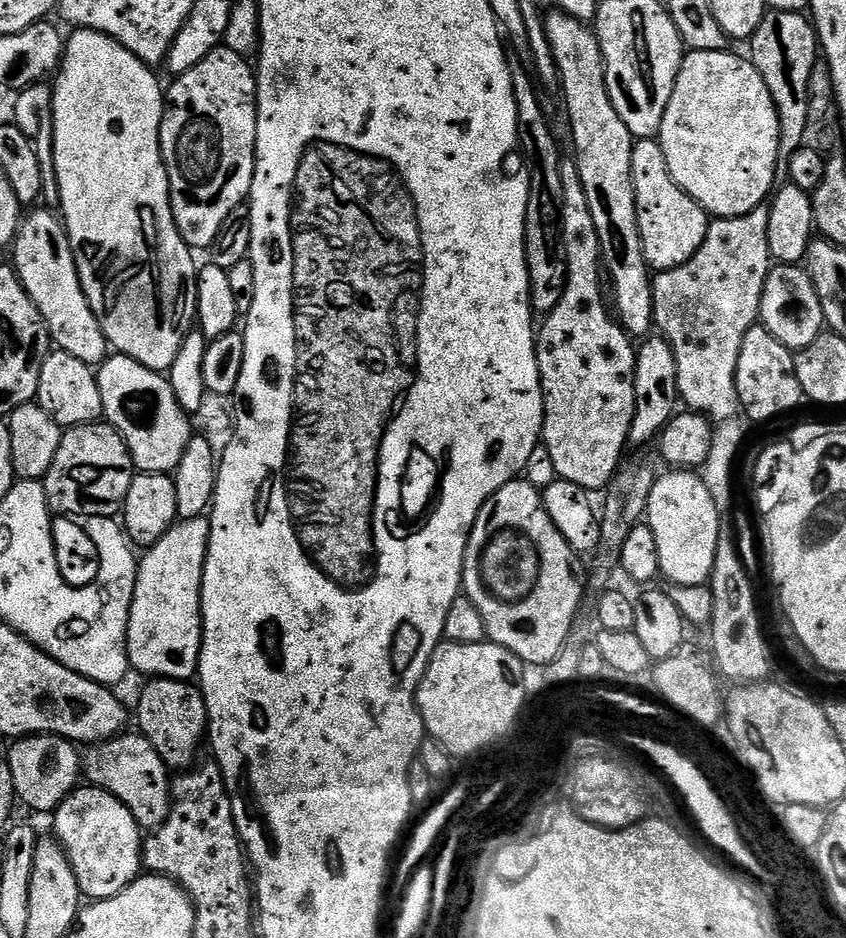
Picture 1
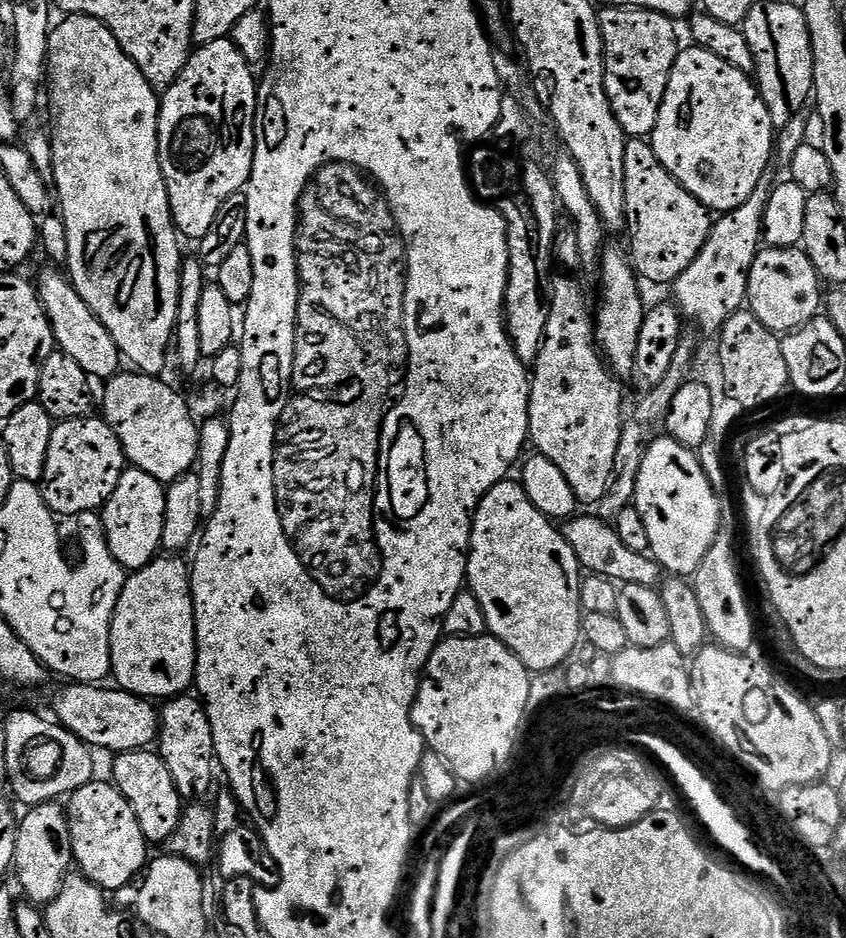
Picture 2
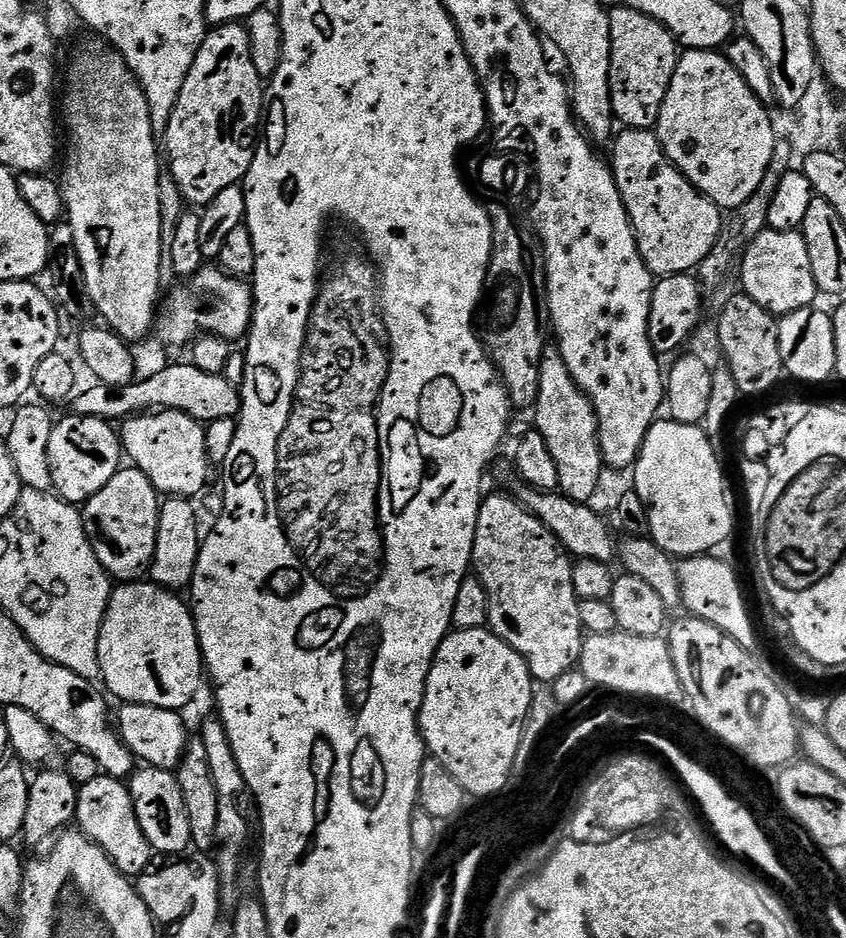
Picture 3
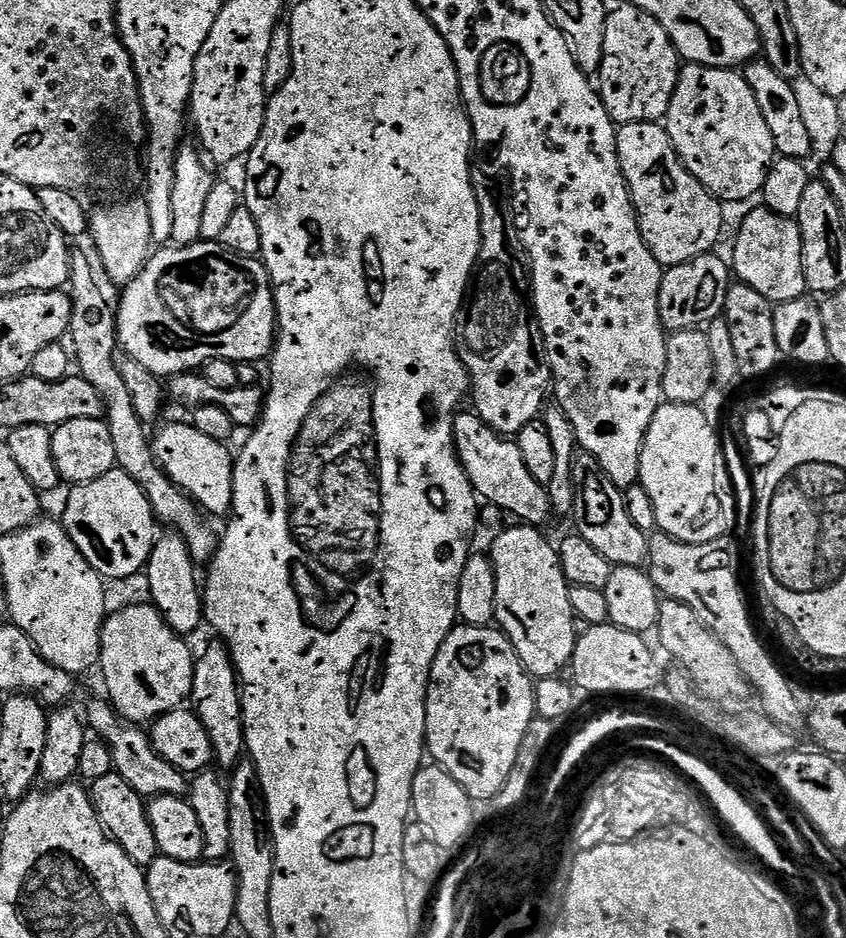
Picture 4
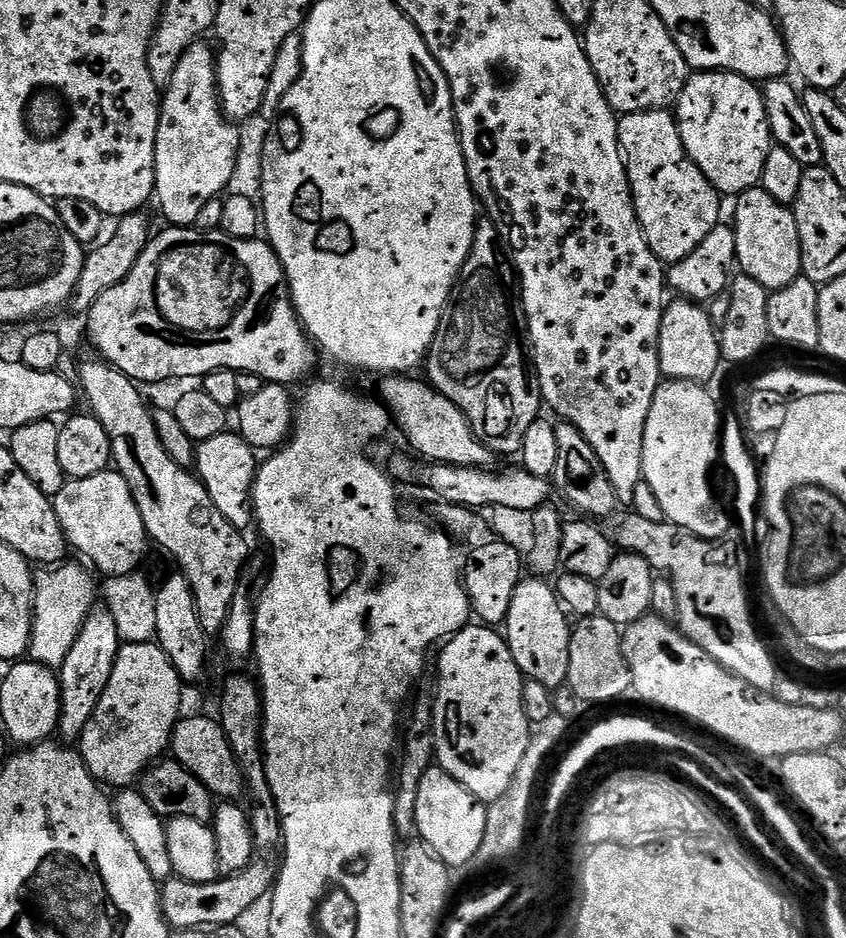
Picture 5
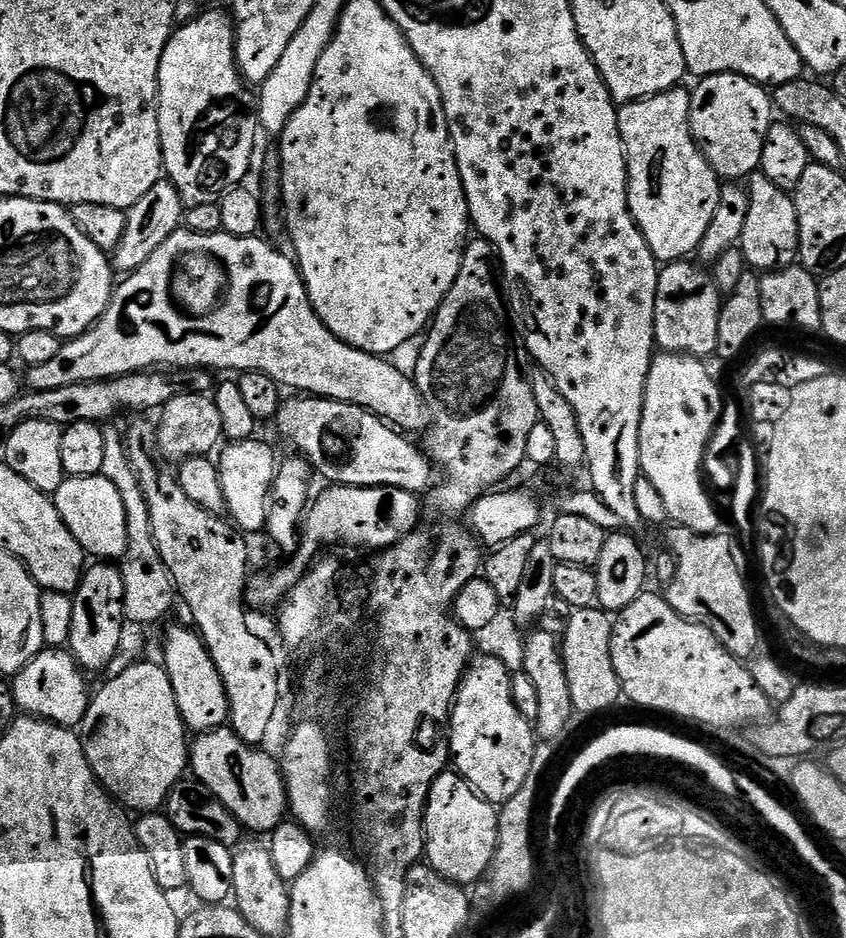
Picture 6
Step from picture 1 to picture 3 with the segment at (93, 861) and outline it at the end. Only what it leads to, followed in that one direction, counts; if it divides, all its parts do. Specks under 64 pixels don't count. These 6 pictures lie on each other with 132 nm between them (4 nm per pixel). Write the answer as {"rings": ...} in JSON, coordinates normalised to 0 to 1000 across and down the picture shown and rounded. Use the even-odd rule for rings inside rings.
{"rings":[[[119,825],[106,834],[93,837],[89,877],[93,886],[111,897],[132,916],[132,922],[144,933],[164,936],[181,920],[180,903],[177,898],[173,898],[173,889],[168,889],[168,881],[163,881],[163,872],[158,868],[156,841],[148,833]]]}

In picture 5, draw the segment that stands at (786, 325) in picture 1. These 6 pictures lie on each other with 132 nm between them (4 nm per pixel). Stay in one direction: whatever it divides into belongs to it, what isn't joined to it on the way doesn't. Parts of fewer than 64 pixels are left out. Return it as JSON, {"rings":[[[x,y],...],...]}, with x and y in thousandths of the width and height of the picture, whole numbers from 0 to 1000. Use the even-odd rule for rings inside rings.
{"rings":[[[901,198],[882,203],[869,214],[870,217],[870,279],[874,289],[881,294],[891,296],[891,301],[901,301],[909,309],[934,305],[948,293],[948,262],[943,254],[943,237],[939,232],[935,221],[915,211]]]}

